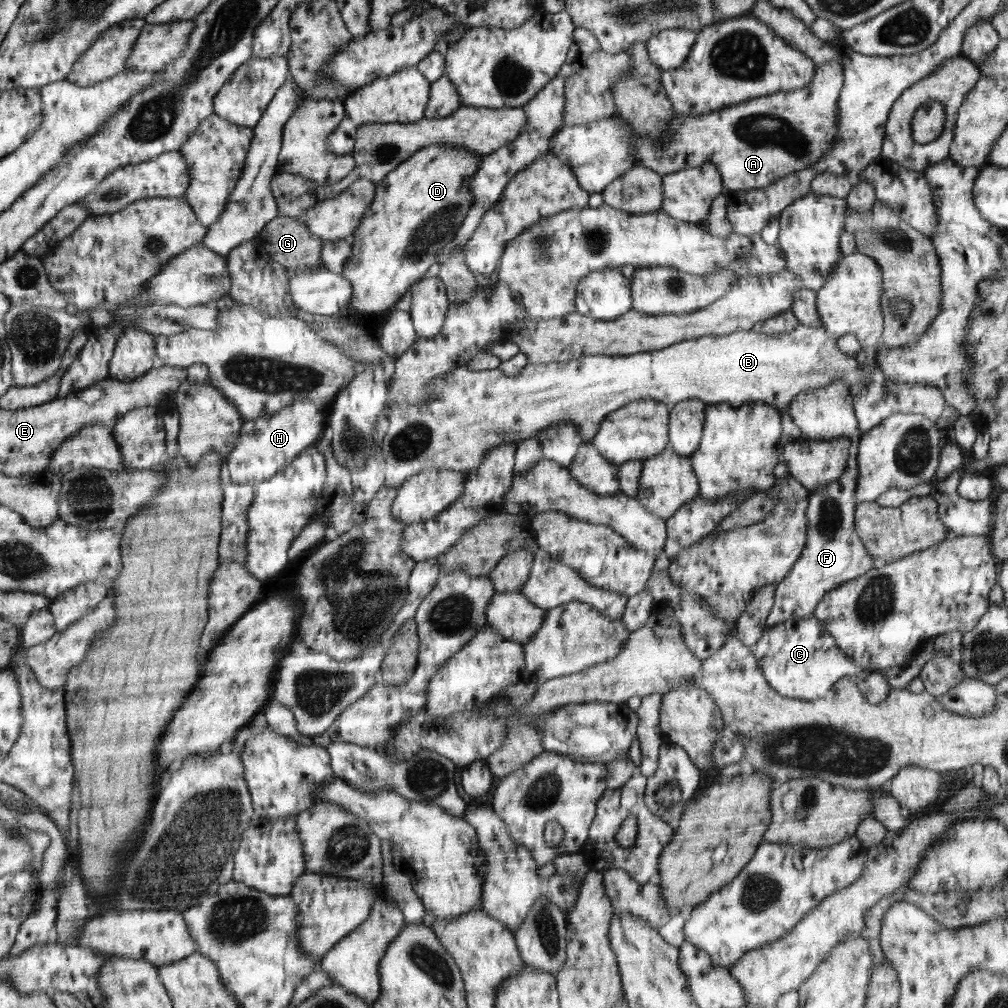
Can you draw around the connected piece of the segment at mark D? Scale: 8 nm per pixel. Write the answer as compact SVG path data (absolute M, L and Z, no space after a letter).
M439 143L438 145L424 146L423 149L412 154L407 160L397 165L391 173L377 184L372 205L360 222L351 240L351 255L343 263L341 274L352 286L352 300L349 301L347 316L353 316L353 322L359 325L370 318L371 313L381 313L391 310L395 302L411 288L417 280L423 278L425 270L435 263L435 254L443 244L447 244L461 220L468 215L471 194L469 182L472 174L480 164L478 156L463 147L454 147Z

